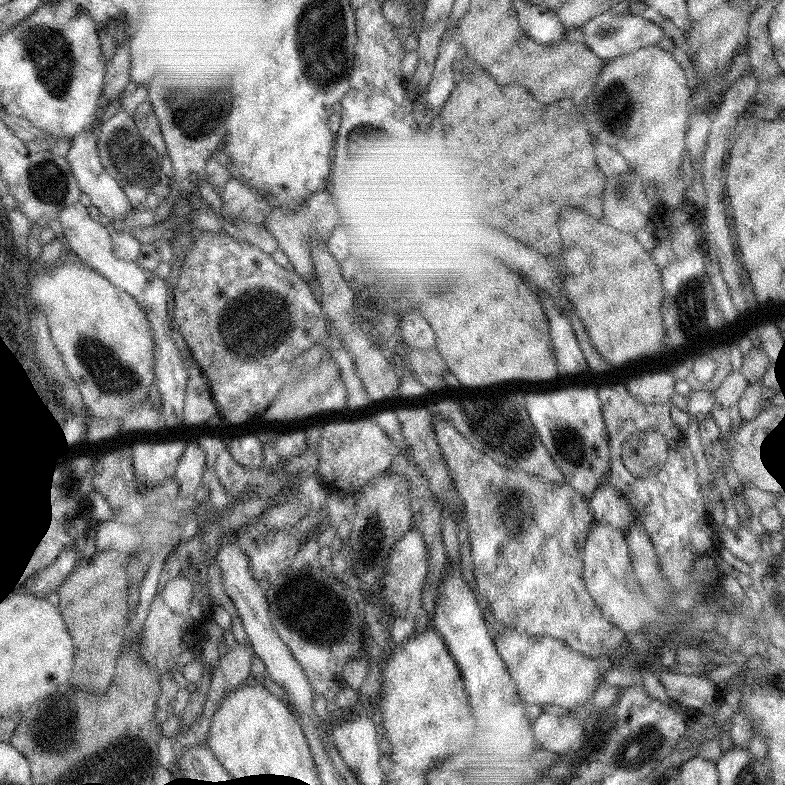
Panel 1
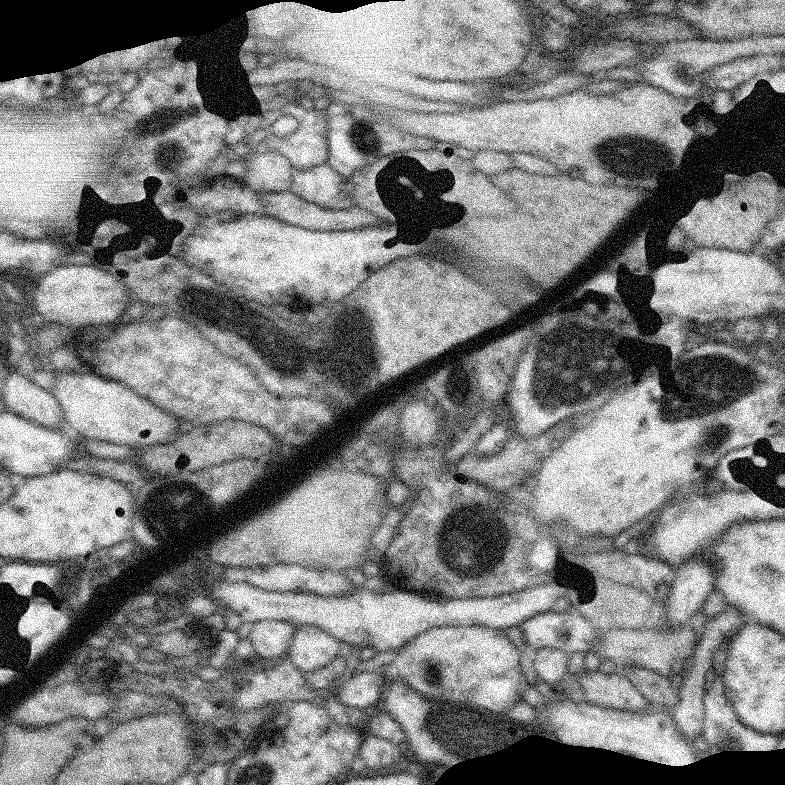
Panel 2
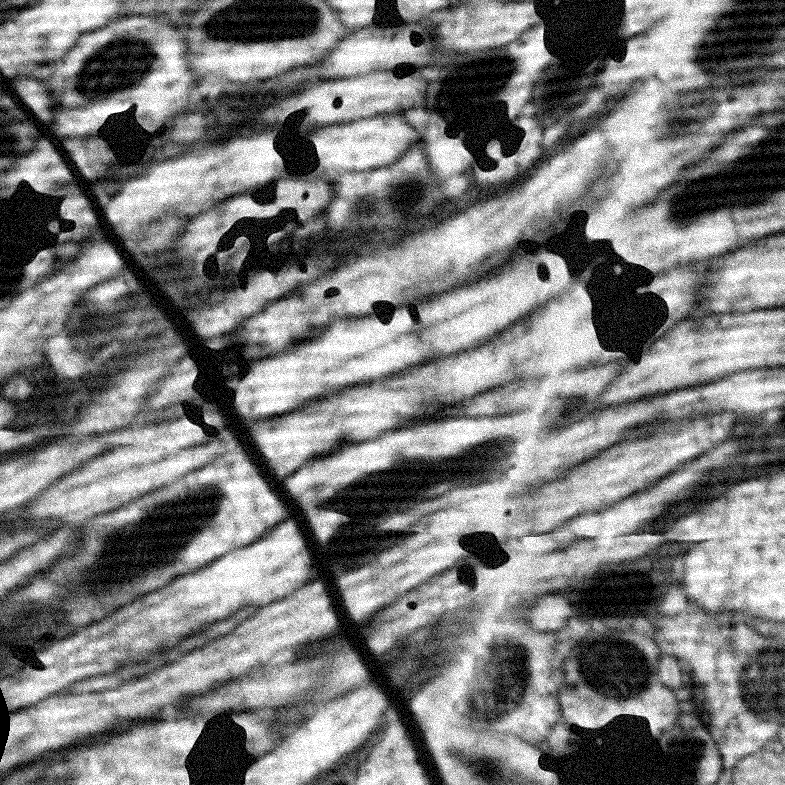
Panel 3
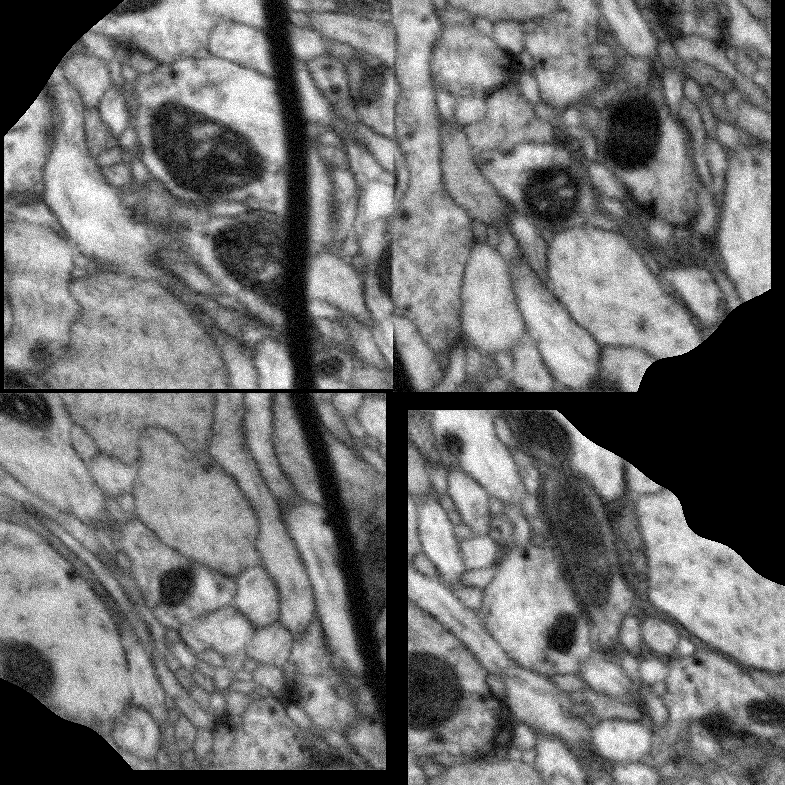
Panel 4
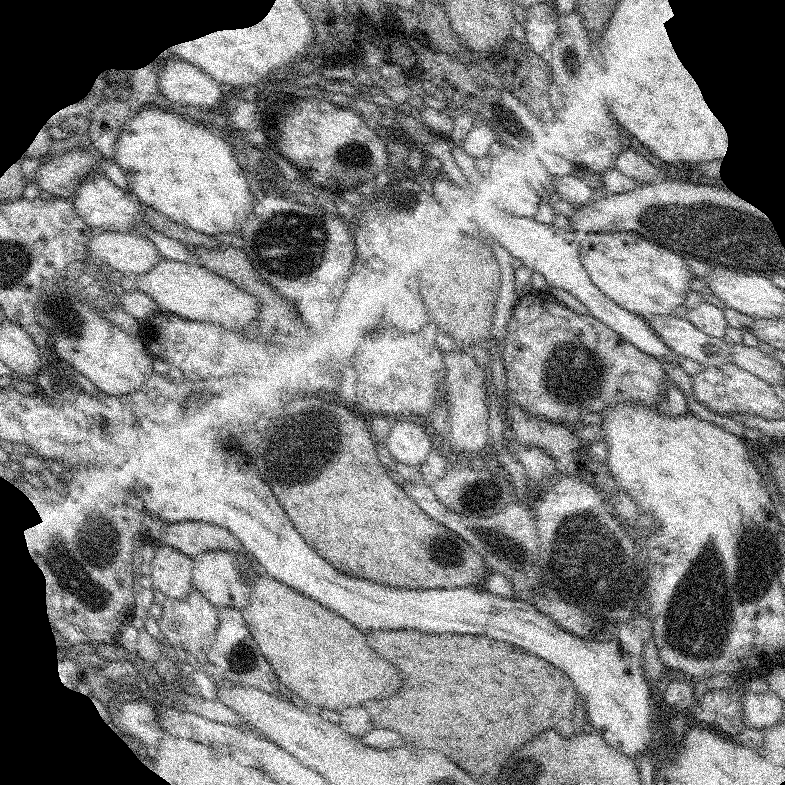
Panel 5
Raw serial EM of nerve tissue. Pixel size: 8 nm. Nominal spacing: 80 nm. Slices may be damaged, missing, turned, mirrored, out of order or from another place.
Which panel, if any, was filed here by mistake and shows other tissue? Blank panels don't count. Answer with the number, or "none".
3

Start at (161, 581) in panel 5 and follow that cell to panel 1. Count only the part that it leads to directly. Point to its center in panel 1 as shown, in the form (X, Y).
(650, 385)

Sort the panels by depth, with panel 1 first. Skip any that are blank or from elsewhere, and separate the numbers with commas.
1, 4, 2, 5

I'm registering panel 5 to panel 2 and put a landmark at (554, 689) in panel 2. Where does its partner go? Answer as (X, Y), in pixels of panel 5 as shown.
(727, 307)

